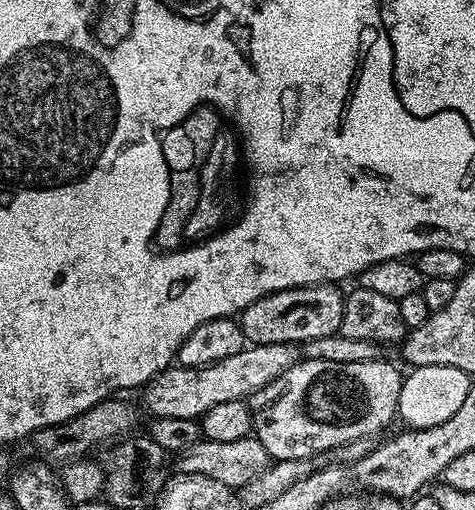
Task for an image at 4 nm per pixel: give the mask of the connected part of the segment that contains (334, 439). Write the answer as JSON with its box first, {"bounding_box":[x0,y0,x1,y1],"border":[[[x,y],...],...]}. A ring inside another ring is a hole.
{"bounding_box":[247,358,403,461],"border":[[[303,358],[300,363],[296,364],[283,374],[279,374],[279,378],[275,378],[275,382],[271,382],[267,387],[261,388],[248,397],[247,403],[253,411],[253,432],[258,442],[266,448],[269,457],[274,461],[279,460],[305,460],[308,456],[317,456],[320,452],[332,453],[334,450],[341,448],[344,444],[350,444],[356,440],[373,438],[380,428],[385,428],[389,423],[394,422],[397,413],[397,403],[399,402],[400,388],[403,379],[403,372],[400,372],[393,364],[388,364],[388,359],[368,360],[367,362],[323,362],[322,360],[313,360]]]}

